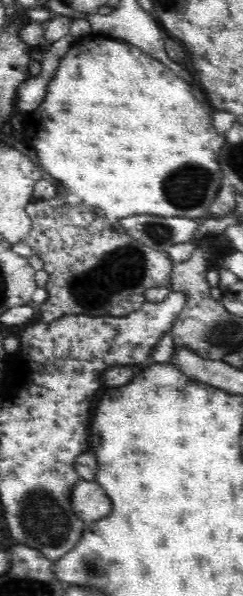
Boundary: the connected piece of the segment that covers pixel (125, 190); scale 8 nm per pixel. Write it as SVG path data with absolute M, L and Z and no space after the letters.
M88 35L74 41L71 48L67 50L59 63L57 78L49 86L49 94L45 98L45 108L49 114L49 120L45 124L47 130L35 132L35 134L23 135L23 140L36 152L37 164L41 169L49 173L51 177L63 182L62 187L73 194L77 194L86 206L93 206L95 211L105 214L105 216L115 216L115 218L127 218L135 214L154 214L155 216L185 216L201 221L209 215L211 204L217 199L218 192L224 183L223 173L219 168L219 150L225 144L223 136L215 136L215 128L211 124L209 114L203 110L203 106L195 100L191 94L191 86L185 84L185 80L173 76L169 68L165 68L159 60L143 54L139 48L121 44L117 39L91 38Z

